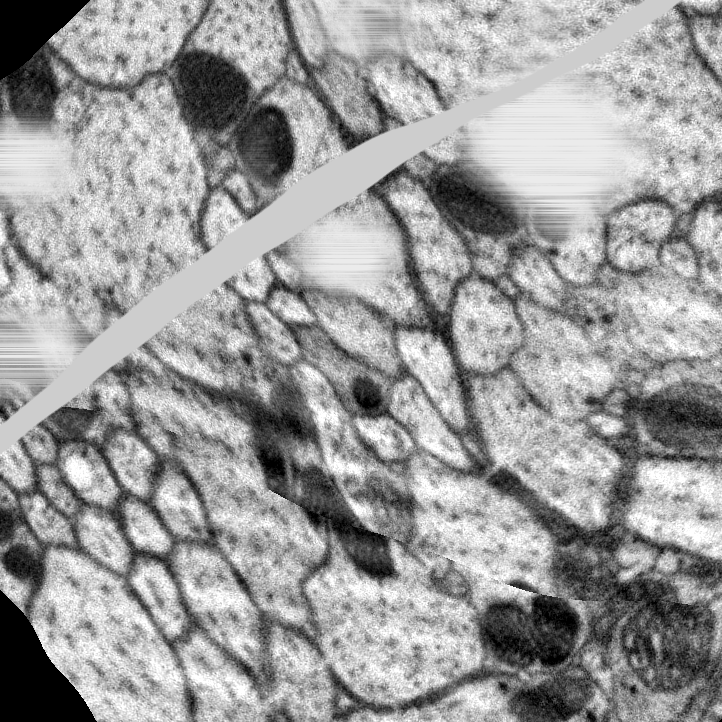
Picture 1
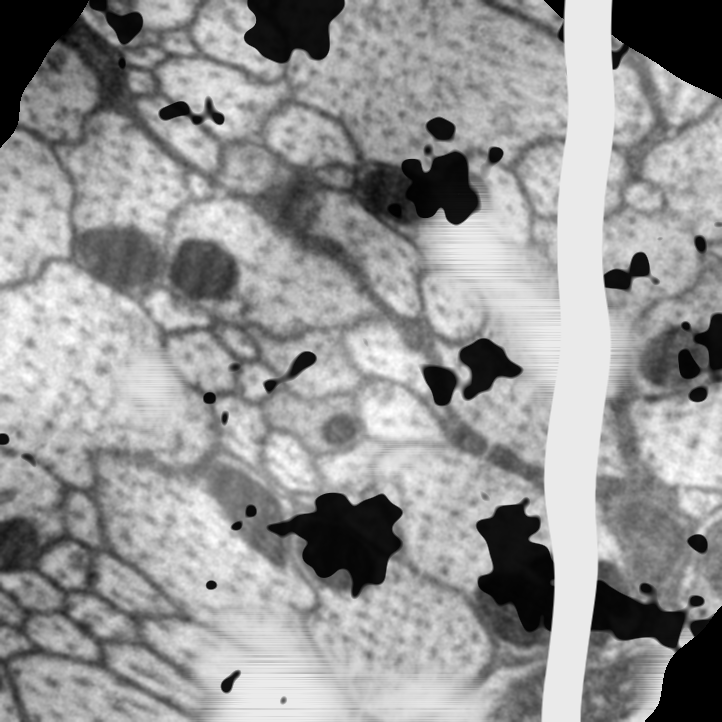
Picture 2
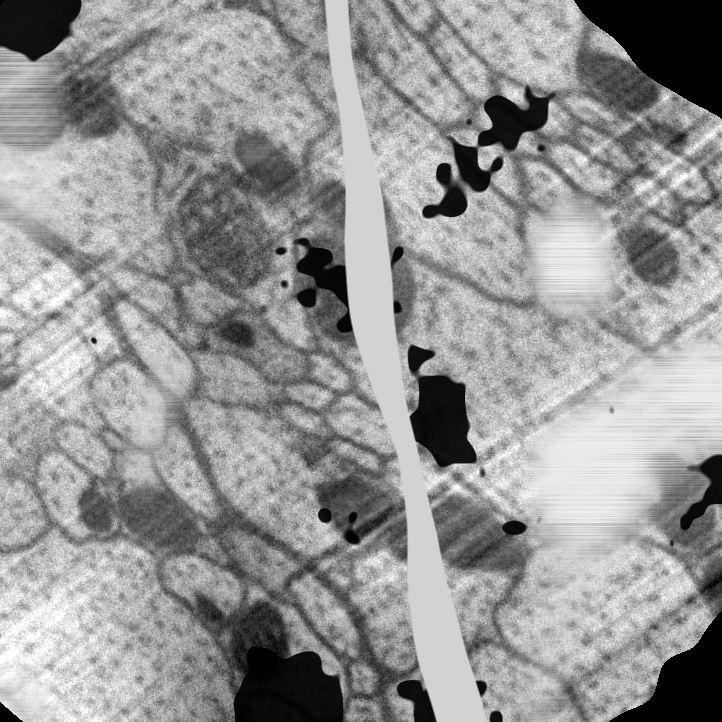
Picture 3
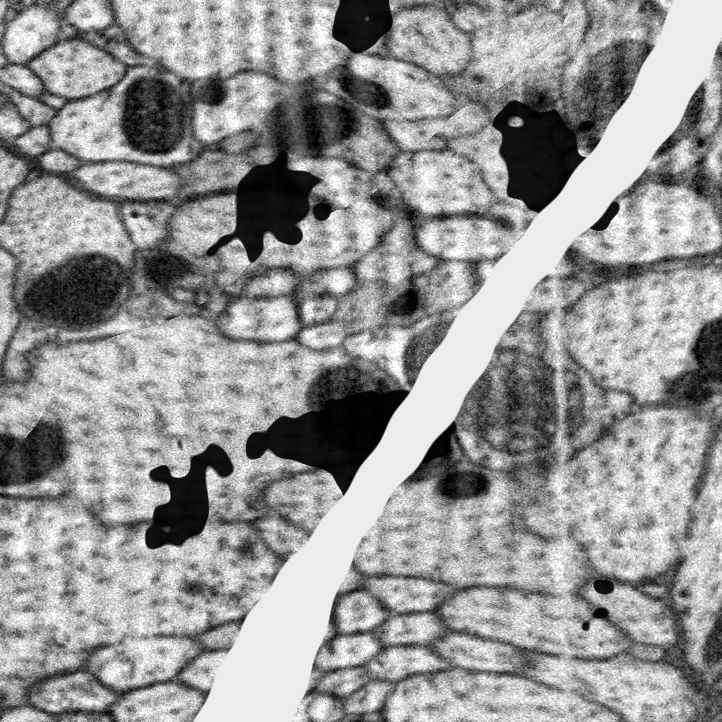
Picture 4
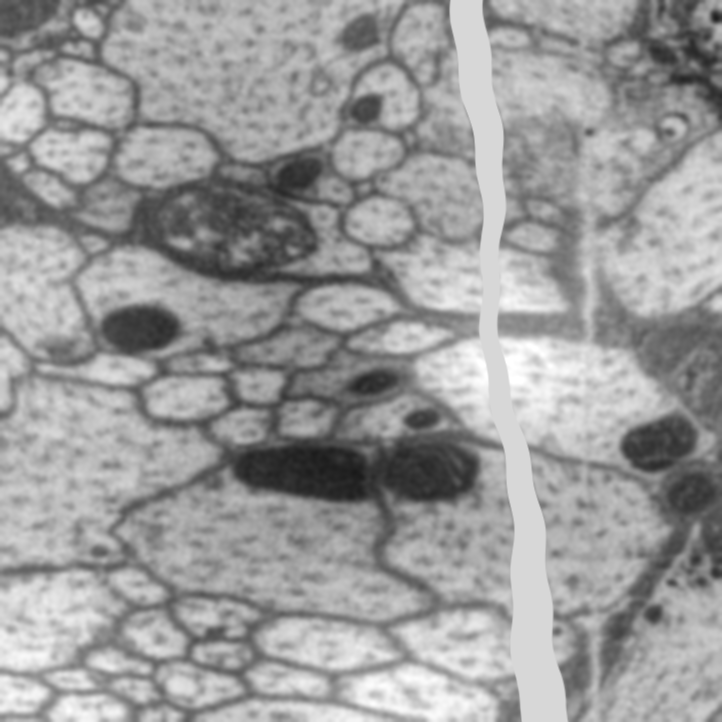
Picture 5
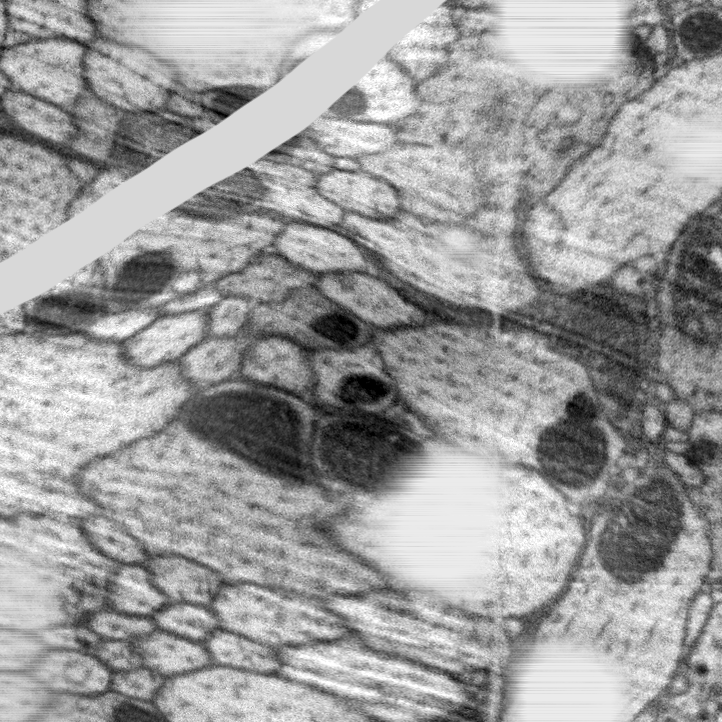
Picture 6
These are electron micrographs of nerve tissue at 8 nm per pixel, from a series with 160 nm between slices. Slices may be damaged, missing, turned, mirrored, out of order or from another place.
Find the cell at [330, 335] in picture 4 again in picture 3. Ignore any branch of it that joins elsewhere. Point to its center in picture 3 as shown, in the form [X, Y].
[326, 370]

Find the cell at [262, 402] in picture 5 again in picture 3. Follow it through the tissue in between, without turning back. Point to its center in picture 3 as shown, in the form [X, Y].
[312, 395]

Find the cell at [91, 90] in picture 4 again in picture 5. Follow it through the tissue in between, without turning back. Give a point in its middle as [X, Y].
[76, 89]

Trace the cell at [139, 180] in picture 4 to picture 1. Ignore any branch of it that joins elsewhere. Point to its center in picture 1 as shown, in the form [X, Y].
[311, 39]

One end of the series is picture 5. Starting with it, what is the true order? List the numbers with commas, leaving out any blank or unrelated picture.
5, 6, 2, 1, 3, 4

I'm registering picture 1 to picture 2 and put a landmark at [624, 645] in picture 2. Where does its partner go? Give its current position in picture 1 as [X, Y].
[542, 671]

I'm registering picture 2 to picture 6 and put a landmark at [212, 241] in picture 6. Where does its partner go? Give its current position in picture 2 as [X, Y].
[257, 275]

